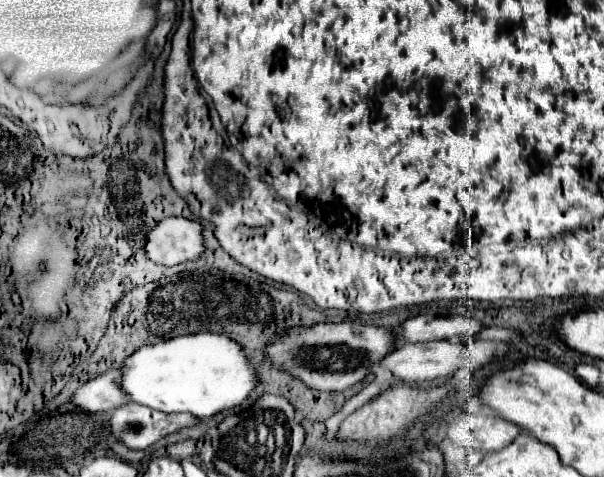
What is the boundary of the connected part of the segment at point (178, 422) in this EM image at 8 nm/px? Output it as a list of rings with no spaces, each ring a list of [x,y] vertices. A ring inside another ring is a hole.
[[[128,402],[114,410],[110,418],[110,428],[114,436],[130,448],[148,448],[160,438],[180,432],[184,428],[196,426],[200,418],[192,414],[166,414],[142,404]]]

